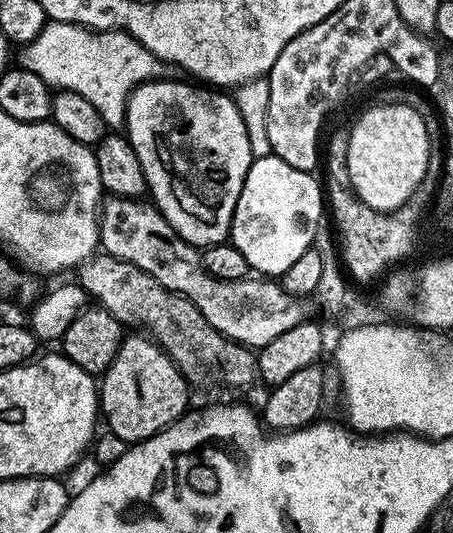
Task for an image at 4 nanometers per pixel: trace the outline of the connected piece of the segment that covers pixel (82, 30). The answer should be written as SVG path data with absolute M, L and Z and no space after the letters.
M45 22L42 32L33 42L23 43L19 65L25 70L34 72L53 91L69 90L78 92L85 100L90 100L102 116L105 127L120 128L124 126L124 109L128 106L128 98L134 92L136 86L144 82L159 79L165 73L165 63L154 56L134 36L130 36L124 30L89 30L87 26L70 24L69 22Z

